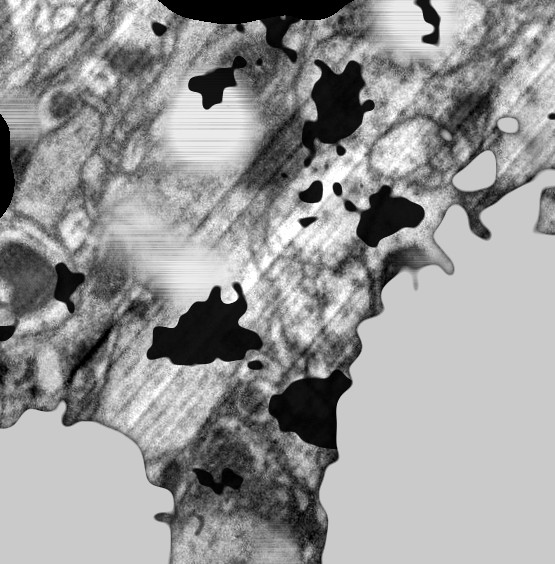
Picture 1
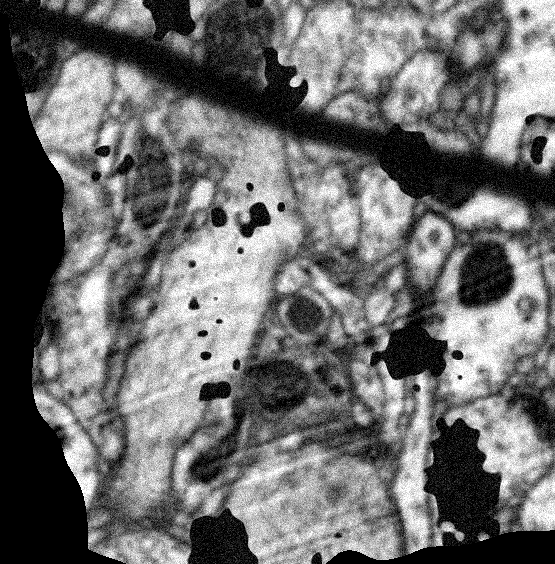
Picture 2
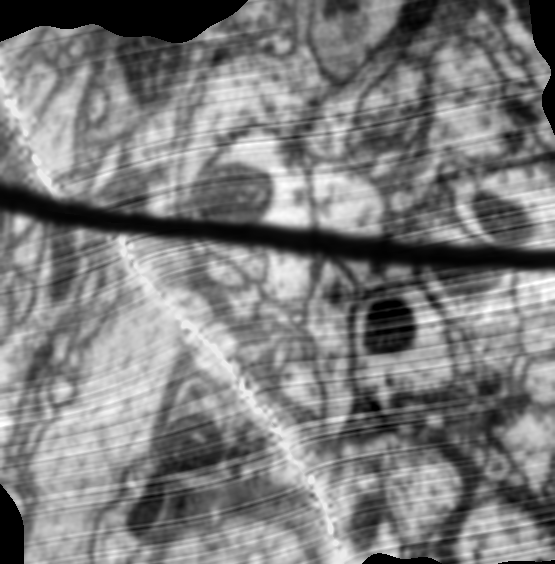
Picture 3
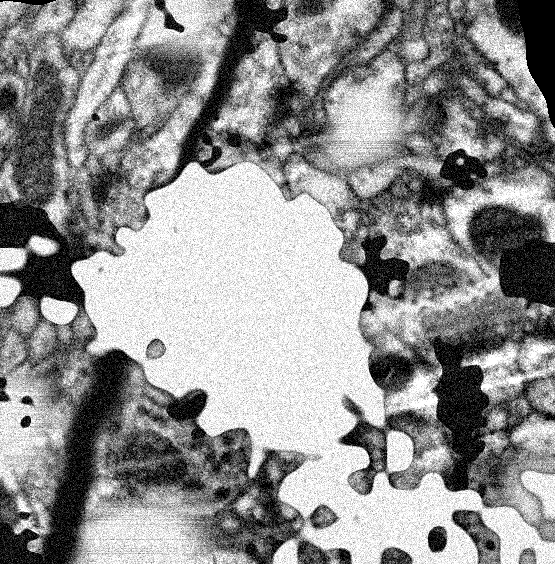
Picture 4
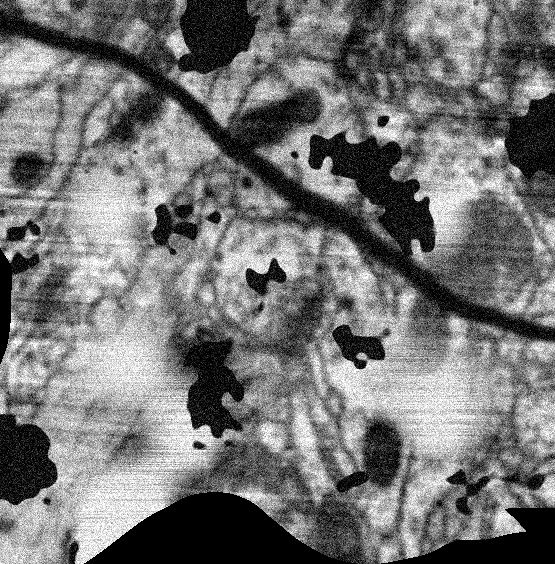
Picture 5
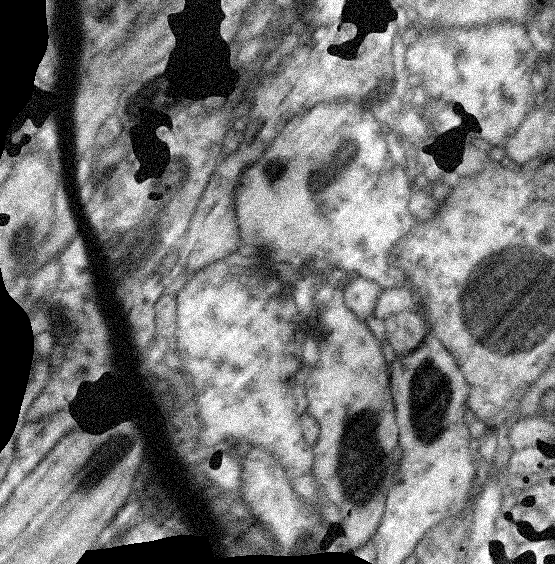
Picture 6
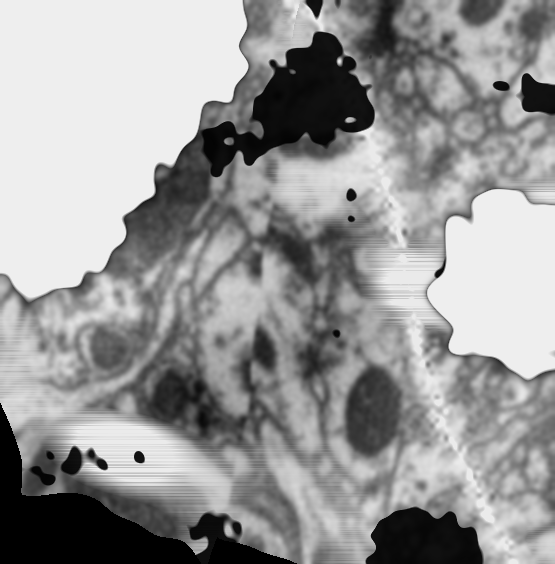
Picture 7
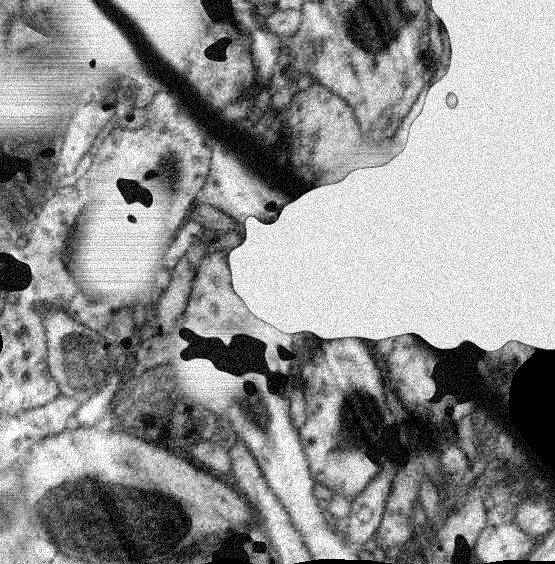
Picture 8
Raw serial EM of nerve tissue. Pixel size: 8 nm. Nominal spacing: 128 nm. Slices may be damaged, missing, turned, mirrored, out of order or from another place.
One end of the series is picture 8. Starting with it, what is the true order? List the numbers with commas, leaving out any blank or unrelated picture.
8, 7, 6, 5, 4, 3, 2, 1

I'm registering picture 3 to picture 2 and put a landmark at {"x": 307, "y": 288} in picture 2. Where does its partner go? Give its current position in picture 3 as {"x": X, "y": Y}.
{"x": 215, "y": 319}

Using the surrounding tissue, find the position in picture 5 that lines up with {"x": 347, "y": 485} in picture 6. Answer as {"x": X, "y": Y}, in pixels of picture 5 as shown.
{"x": 369, "y": 448}

